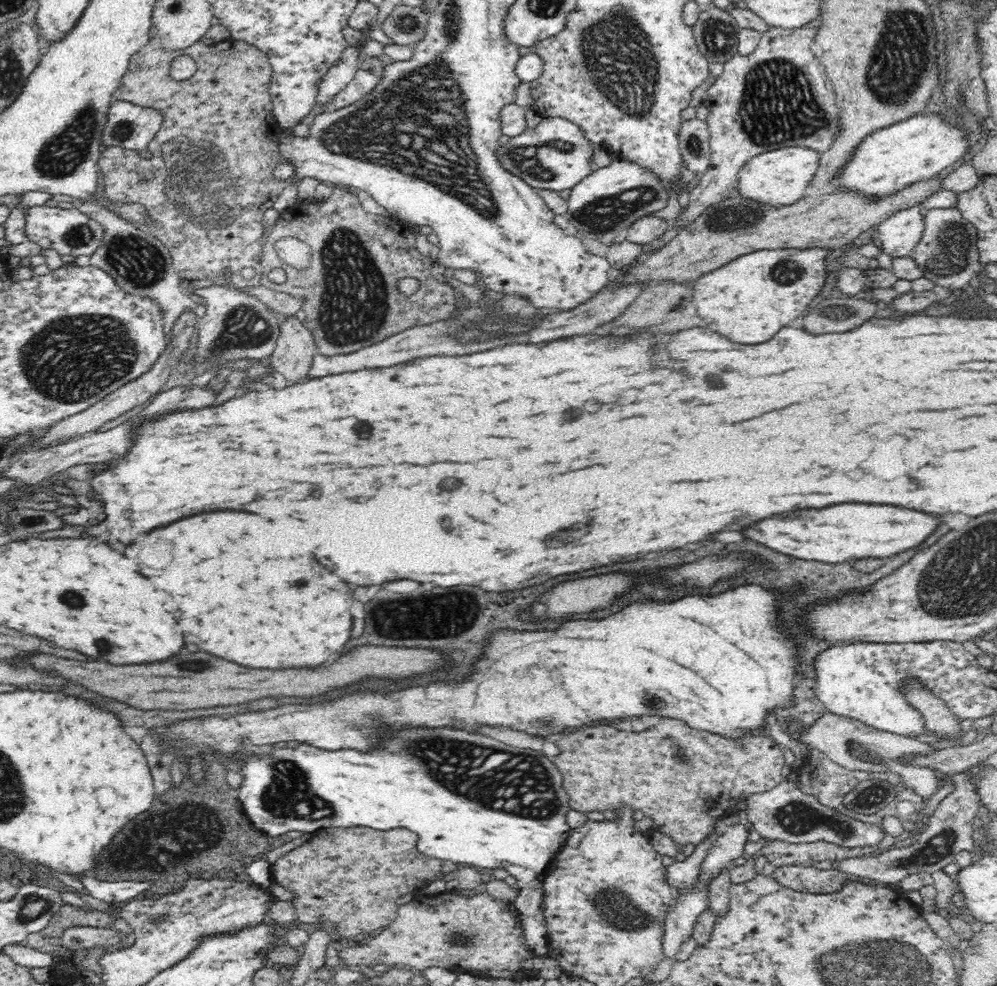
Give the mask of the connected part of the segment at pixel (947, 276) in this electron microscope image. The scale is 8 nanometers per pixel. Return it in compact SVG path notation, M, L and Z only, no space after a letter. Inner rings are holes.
M955 208L927 209L924 213L924 232L910 257L922 271L922 278L946 291L961 290L980 271L976 229Z

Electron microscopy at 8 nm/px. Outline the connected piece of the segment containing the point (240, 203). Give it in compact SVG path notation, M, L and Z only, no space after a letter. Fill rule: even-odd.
M152 36L146 46L133 54L129 70L121 79L120 86L114 91L113 100L124 100L158 109L164 113L164 122L144 152L138 153L118 145L103 147L97 162L97 167L102 174L102 182L104 182L103 197L111 204L143 206L149 218L145 228L170 249L175 272L184 290L192 291L212 286L226 289L255 286L257 279L251 271L240 274L232 270L232 276L229 279L224 279L220 272L230 264L228 250L230 252L232 248L234 252L236 250L242 252L242 248L248 250L248 240L244 242L240 240L240 236L252 238L253 236L248 234L256 234L257 238L262 239L263 211L272 206L276 196L279 196L291 181L291 178L288 178L288 180L280 180L278 184L278 180L275 179L272 186L276 188L272 188L270 202L266 202L265 191L262 191L262 198L254 202L254 194L242 193L242 190L246 190L242 184L248 184L248 182L240 182L240 180L272 180L273 170L278 164L279 138L283 130L274 117L269 92L270 81L274 77L272 67L264 52L243 40L228 38L212 45L206 45L200 40L180 51L165 49L160 44L161 41L162 38ZM182 53L196 62L197 70L194 76L186 80L176 80L171 77L169 70L172 60ZM234 222L246 226L248 232L240 234L240 230L236 228L216 230L216 228L228 228Z

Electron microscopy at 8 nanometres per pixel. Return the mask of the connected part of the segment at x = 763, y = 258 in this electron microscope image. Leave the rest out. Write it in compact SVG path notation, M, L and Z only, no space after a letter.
M828 247L759 250L703 274L694 284L691 302L714 332L740 344L760 344L802 316L828 280Z

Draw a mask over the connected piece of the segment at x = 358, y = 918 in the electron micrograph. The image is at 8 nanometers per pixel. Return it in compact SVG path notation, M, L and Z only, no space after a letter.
M326 828L316 830L311 840L271 864L273 881L294 891L292 903L296 905L296 918L300 922L332 921L346 937L361 932L374 935L384 929L395 917L394 901L398 896L424 887L430 880L439 880L441 872L449 878L458 865L418 854L414 848L416 836L406 828L390 832Z

